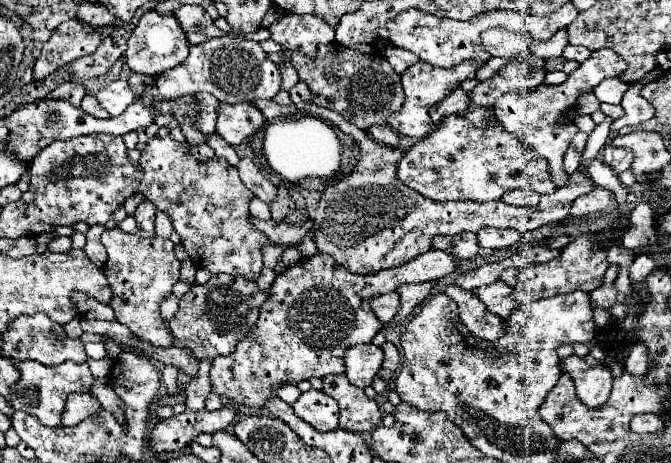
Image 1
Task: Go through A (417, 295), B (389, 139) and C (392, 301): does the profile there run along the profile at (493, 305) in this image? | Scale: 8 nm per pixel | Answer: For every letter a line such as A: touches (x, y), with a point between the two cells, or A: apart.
A: apart
B: apart
C: apart

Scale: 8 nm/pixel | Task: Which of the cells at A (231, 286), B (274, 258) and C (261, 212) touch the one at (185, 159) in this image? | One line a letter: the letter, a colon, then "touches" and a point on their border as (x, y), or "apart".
A: touches (233, 276)
B: touches (261, 253)
C: touches (249, 205)

